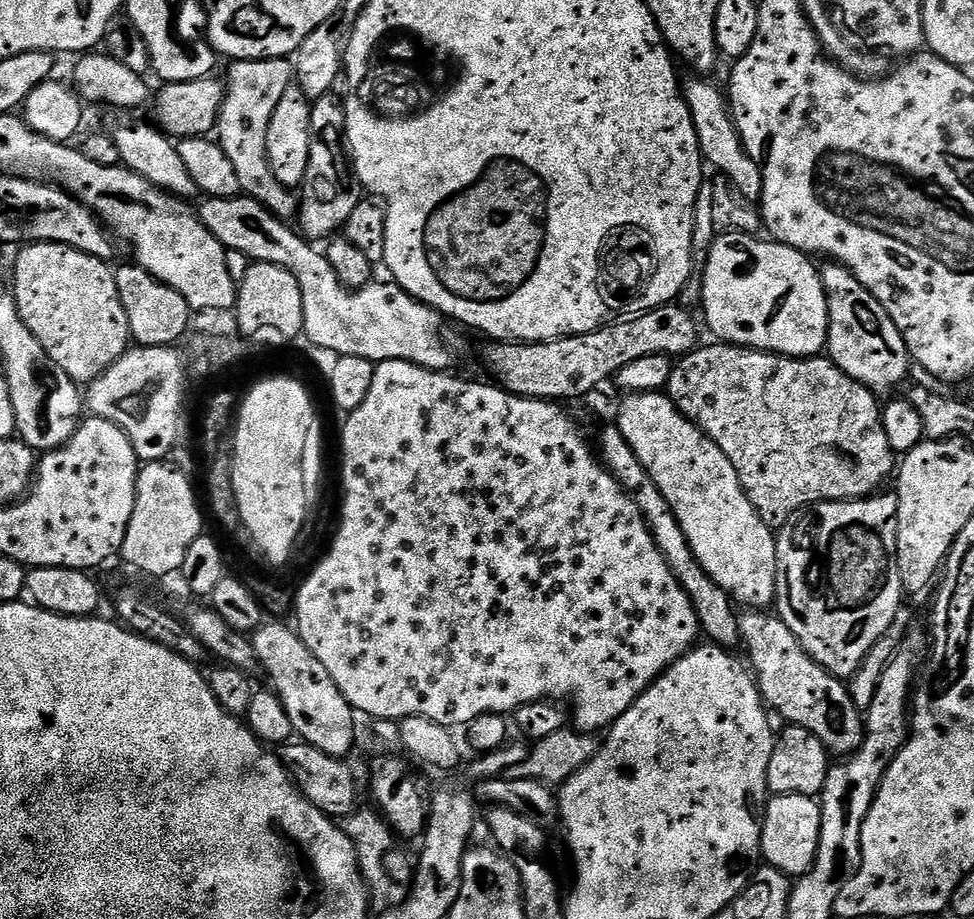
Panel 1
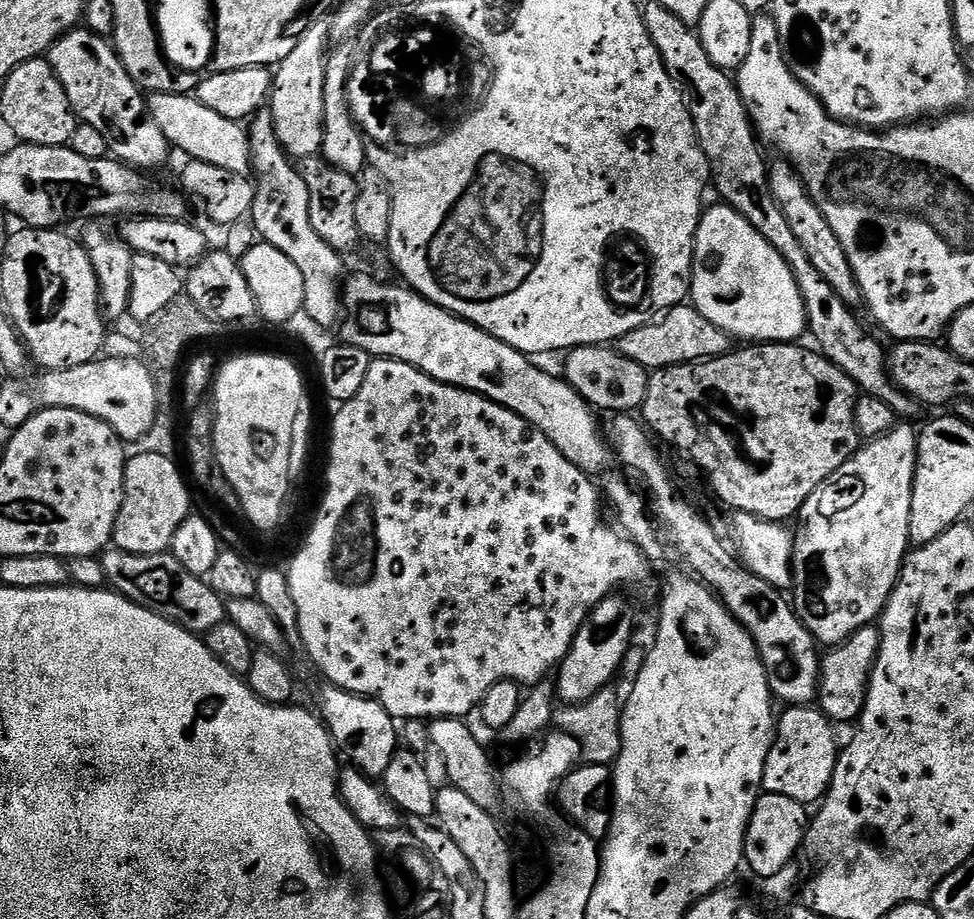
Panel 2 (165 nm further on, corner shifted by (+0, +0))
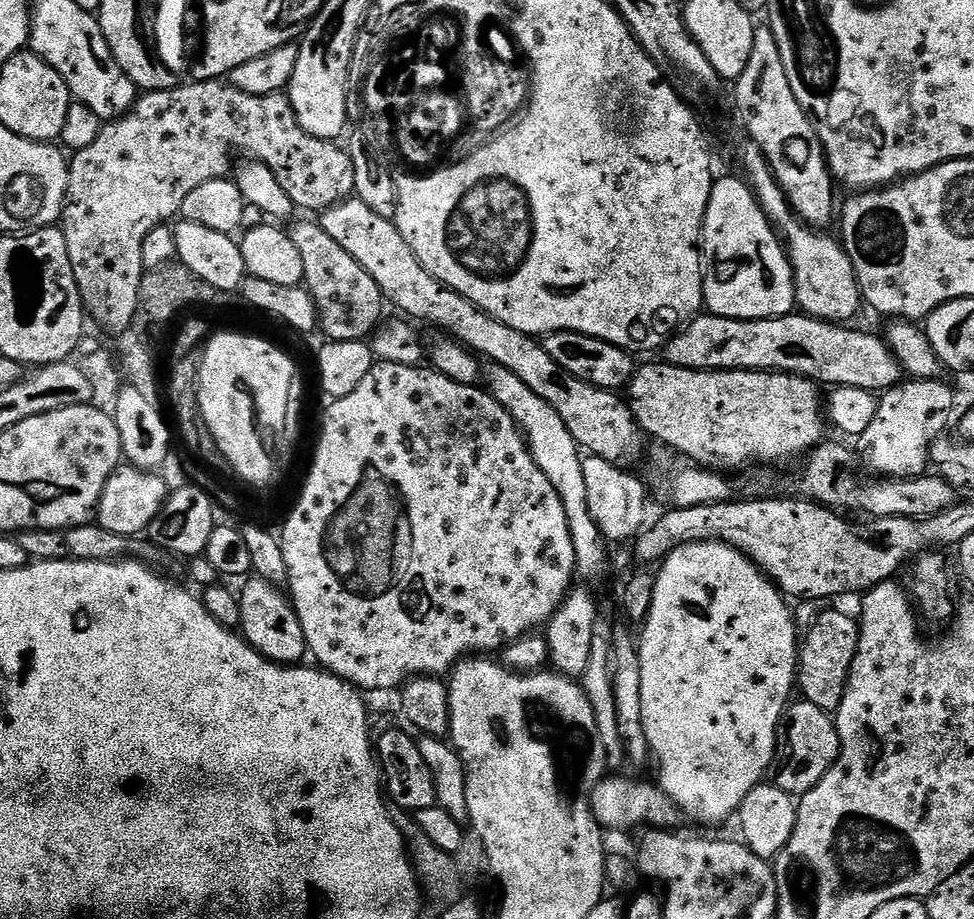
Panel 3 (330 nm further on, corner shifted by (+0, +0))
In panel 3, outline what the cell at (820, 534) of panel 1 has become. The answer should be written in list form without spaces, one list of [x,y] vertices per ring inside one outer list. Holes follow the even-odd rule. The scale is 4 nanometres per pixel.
[[[905,379],[879,397],[874,422],[858,438],[858,460],[865,469],[869,468],[876,478],[915,478],[925,475],[929,467],[928,452],[932,442],[945,435],[948,419],[952,416],[952,392],[944,380]]]

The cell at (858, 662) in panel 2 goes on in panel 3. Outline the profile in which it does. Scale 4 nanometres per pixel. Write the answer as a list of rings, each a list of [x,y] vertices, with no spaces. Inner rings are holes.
[[[824,612],[808,628],[808,633],[803,633],[802,643],[798,648],[798,659],[796,661],[796,684],[799,695],[809,700],[818,710],[829,714],[835,714],[842,706],[844,691],[850,678],[850,670],[854,666],[854,654],[858,650],[860,641],[860,626],[855,615],[847,616],[844,612]]]

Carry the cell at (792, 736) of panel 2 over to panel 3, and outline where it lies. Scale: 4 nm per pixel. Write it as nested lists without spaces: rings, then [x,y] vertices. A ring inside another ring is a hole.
[[[801,699],[800,704],[789,703],[780,715],[776,731],[776,759],[774,761],[774,783],[794,798],[809,792],[834,766],[840,753],[840,735],[836,721],[829,713],[818,710],[809,700]]]

